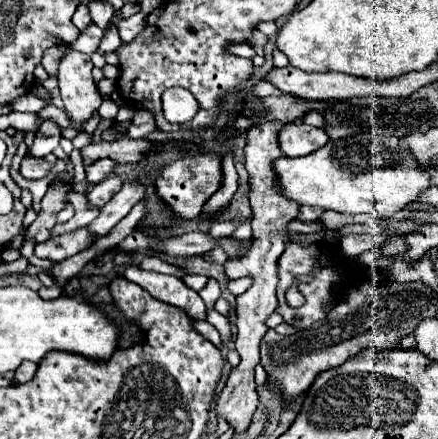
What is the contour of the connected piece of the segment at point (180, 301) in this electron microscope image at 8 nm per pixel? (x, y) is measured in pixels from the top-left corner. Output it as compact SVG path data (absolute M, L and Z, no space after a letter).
M131 264L125 268L125 278L143 286L153 298L185 310L193 320L207 318L205 302L201 300L201 296L195 290L187 288L183 284L183 280L177 276L159 274L159 272L145 272L145 270Z

